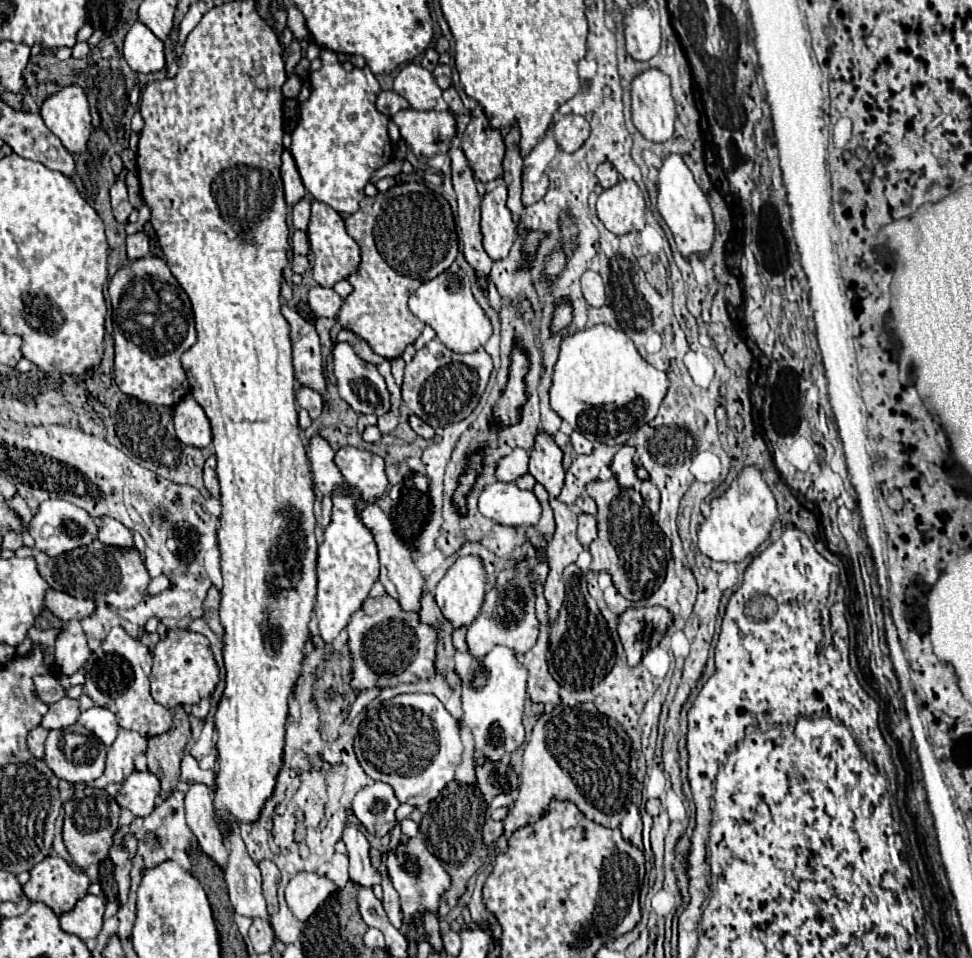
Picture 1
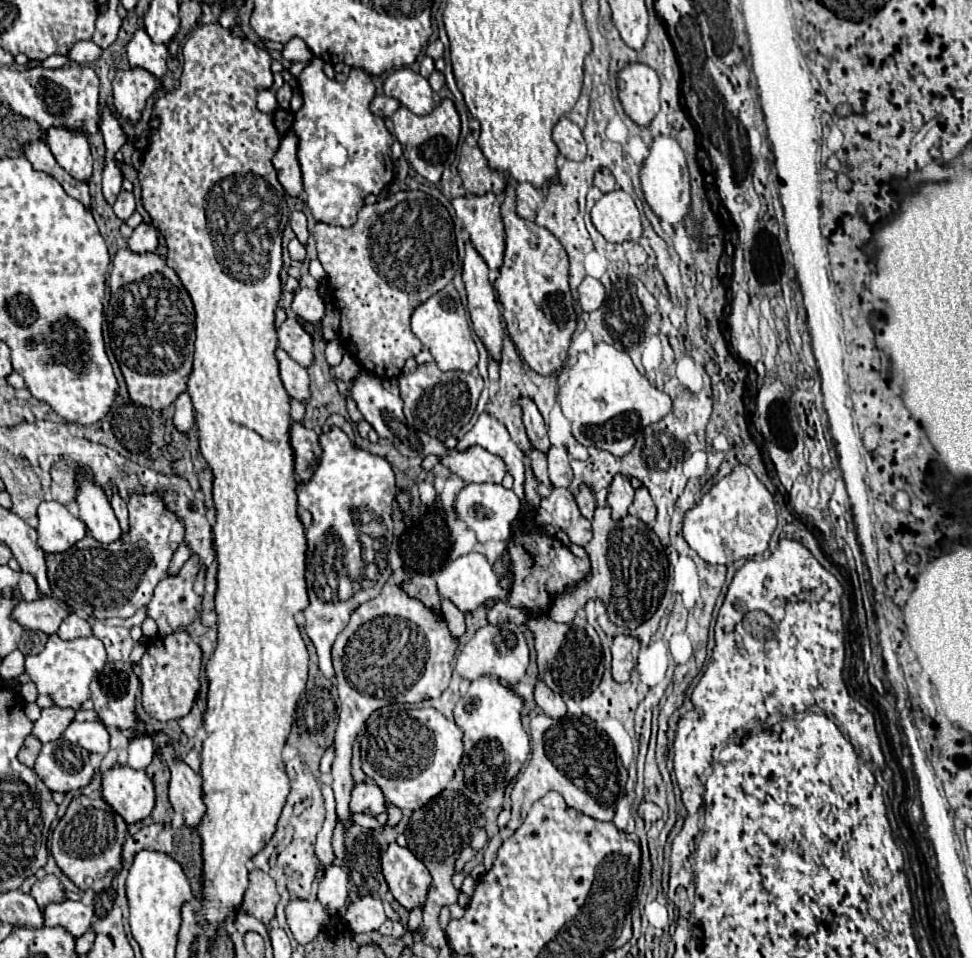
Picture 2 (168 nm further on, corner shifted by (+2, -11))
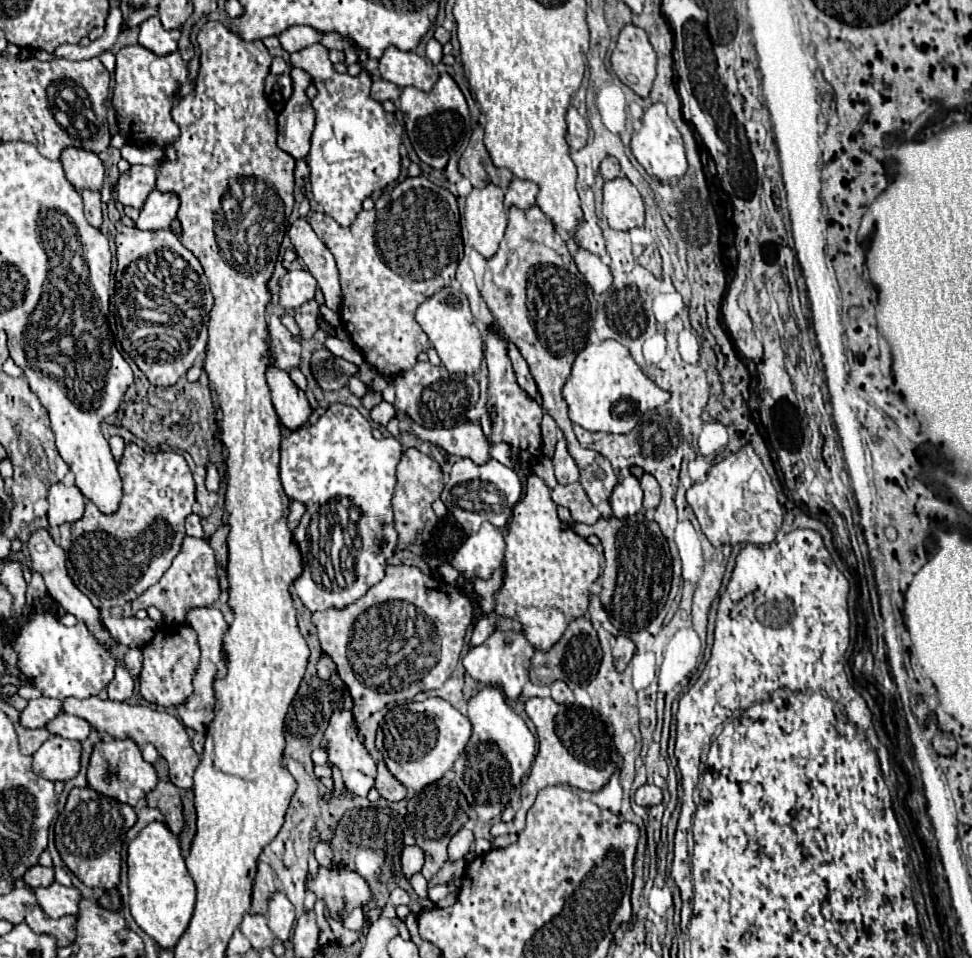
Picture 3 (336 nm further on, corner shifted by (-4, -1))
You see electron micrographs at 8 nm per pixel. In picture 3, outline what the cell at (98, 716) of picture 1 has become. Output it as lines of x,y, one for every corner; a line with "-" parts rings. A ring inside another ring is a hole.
63,714
63,716
57,716
55,720
51,720
49,726
47,726
47,730
53,732
53,734
59,734
63,738
83,742
85,738
89,738
93,726
85,718
71,716
71,714

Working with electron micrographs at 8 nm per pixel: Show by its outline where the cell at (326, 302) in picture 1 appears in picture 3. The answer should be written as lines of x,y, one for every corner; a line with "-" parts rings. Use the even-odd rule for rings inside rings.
289,270
283,278
281,278
281,306
285,310
291,308
299,308
303,306
303,302
309,302
311,298
315,298
317,292
317,280
307,272
307,270

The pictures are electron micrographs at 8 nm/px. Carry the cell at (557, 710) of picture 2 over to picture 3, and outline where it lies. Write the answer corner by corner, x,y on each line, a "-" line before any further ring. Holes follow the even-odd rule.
553,682
551,686
551,698
555,700
555,702
559,702
559,704
573,704
573,692
567,688
567,684
565,682

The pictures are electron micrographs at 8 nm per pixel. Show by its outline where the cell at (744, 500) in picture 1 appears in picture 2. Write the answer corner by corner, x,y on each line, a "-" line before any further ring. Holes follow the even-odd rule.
745,464
735,466
731,474
727,474
717,484
713,484
711,490
683,516
683,538
709,564
731,564
737,562
739,558
753,558
757,554
763,554
769,546
775,528
777,528
777,514
775,514
773,496
759,482
753,470

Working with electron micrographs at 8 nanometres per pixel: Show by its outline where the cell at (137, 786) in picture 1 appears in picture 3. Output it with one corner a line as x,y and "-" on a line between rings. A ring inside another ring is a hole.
103,740
93,748
89,770
87,770
89,786
105,796
111,796
119,802
135,806
141,798
145,798
157,786
157,772
153,764
141,758
139,746
133,740

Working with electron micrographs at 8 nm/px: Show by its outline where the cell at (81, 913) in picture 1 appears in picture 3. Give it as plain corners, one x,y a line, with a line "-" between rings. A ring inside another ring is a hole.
53,882
47,888
35,890
39,906
45,910
51,918
63,918
63,916
79,916
79,902
83,894
77,888
65,888
57,882

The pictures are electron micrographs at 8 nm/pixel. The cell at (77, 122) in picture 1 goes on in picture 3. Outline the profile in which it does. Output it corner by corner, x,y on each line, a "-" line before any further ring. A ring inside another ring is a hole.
67,146
61,154
61,164
65,168
67,180
77,188
95,188
101,190
105,170
103,162
91,150
79,150
79,146

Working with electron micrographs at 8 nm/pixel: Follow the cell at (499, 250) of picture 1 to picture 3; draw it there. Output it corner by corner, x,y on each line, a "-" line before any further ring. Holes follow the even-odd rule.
495,184
473,188
467,196
464,219
469,230
468,243
485,258
495,256
507,226
503,190

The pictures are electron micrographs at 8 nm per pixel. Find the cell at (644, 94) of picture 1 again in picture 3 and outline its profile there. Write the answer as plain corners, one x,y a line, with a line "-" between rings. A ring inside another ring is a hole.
629,24
621,30
617,48
611,54
611,66
619,80
637,96
649,96
657,76
657,54
641,28

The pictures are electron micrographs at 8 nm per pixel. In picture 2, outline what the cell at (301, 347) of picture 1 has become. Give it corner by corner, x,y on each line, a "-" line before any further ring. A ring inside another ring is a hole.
289,316
281,328
277,330
279,336
279,346
293,356
301,366
309,366
313,362
313,340
311,336
303,330
303,326
297,322
297,318

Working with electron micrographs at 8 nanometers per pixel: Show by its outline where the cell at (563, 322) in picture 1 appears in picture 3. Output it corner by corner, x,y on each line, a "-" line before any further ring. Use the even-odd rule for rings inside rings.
515,206
509,208
505,238
499,252
487,260
481,298
491,310
501,332
519,348
521,356
529,364
531,376
535,378
543,398
543,410
563,430
569,454
581,470
579,482
583,484
589,500
599,506
599,502
609,500
611,490
617,484
617,476
607,458
599,452
585,450
577,442
567,414
567,402
561,394
577,352
587,344
593,300
589,284
581,280
565,240
557,234
555,226
547,220
539,206
531,206
527,210
519,210

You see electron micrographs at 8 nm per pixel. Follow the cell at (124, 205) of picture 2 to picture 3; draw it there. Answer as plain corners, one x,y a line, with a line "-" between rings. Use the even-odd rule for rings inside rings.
131,166
129,172
119,176
117,200
123,206
141,208
155,188
155,168
151,166

